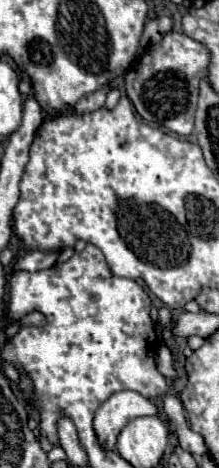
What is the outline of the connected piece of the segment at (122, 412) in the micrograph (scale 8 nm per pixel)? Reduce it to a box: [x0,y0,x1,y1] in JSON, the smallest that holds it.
[95,391,157,449]

